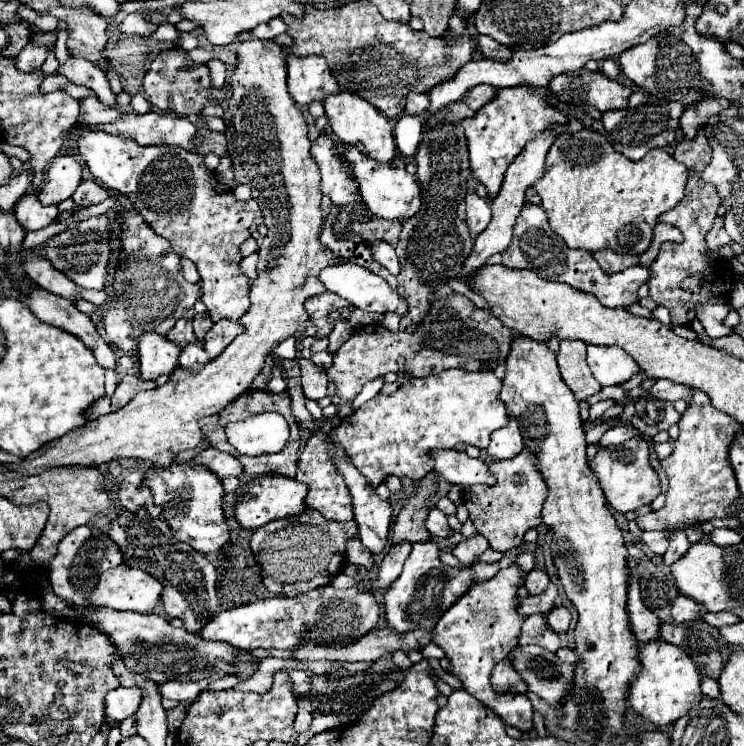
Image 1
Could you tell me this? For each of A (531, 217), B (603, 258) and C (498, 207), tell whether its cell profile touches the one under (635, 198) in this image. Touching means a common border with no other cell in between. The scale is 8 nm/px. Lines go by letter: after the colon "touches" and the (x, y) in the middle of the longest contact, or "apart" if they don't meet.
A: touches (559, 234)
B: touches (605, 249)
C: touches (549, 149)

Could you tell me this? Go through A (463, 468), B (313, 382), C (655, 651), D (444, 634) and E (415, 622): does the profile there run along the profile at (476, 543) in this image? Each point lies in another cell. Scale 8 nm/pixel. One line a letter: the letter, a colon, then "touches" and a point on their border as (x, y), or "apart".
A: apart
B: apart
C: apart
D: apart
E: touches (470, 566)

